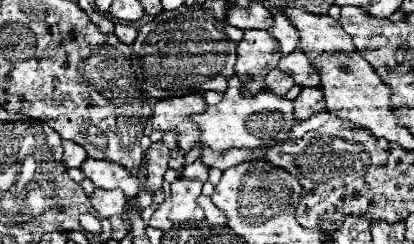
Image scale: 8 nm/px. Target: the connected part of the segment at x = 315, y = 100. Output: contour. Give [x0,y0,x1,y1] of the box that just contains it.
[294,87,326,119]

